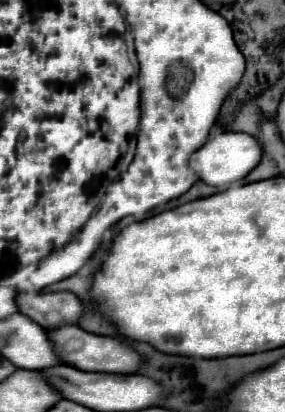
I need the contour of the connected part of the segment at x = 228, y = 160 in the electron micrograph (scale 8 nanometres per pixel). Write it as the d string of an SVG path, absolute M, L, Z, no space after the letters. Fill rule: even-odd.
M226 131L226 133L212 133L208 143L196 151L194 155L194 165L200 173L200 179L208 185L214 187L224 187L224 185L232 185L234 181L244 179L258 163L262 161L262 145L258 139L254 139L248 133L240 133L240 131Z

